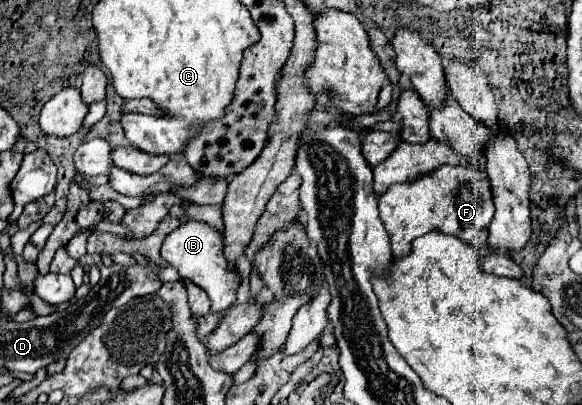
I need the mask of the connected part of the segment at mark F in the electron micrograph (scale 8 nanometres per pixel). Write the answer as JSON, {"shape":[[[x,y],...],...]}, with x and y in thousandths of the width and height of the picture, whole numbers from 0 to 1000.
{"shape":[[[761,407],[737,432],[713,442],[713,452],[672,457],[651,491],[651,521],[672,590],[675,635],[686,640],[706,625],[710,590],[747,565],[782,580],[799,600],[809,600],[847,536],[847,486],[840,447],[830,437],[826,422],[816,422],[806,407]]]}

